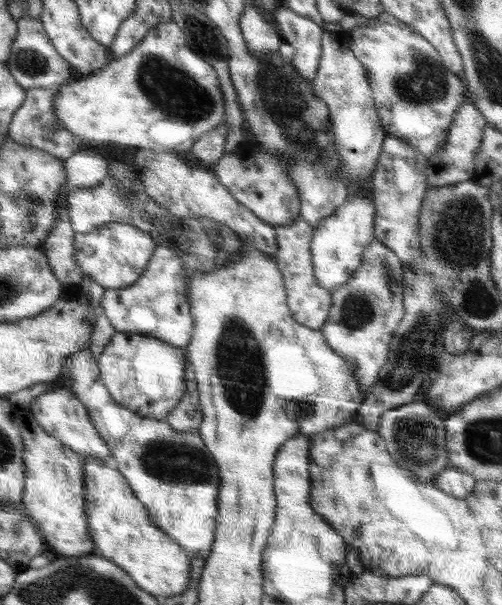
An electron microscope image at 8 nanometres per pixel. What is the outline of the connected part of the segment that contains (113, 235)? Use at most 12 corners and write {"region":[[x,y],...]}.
{"region":[[125,223],[75,233],[81,274],[131,287],[156,244]]}

